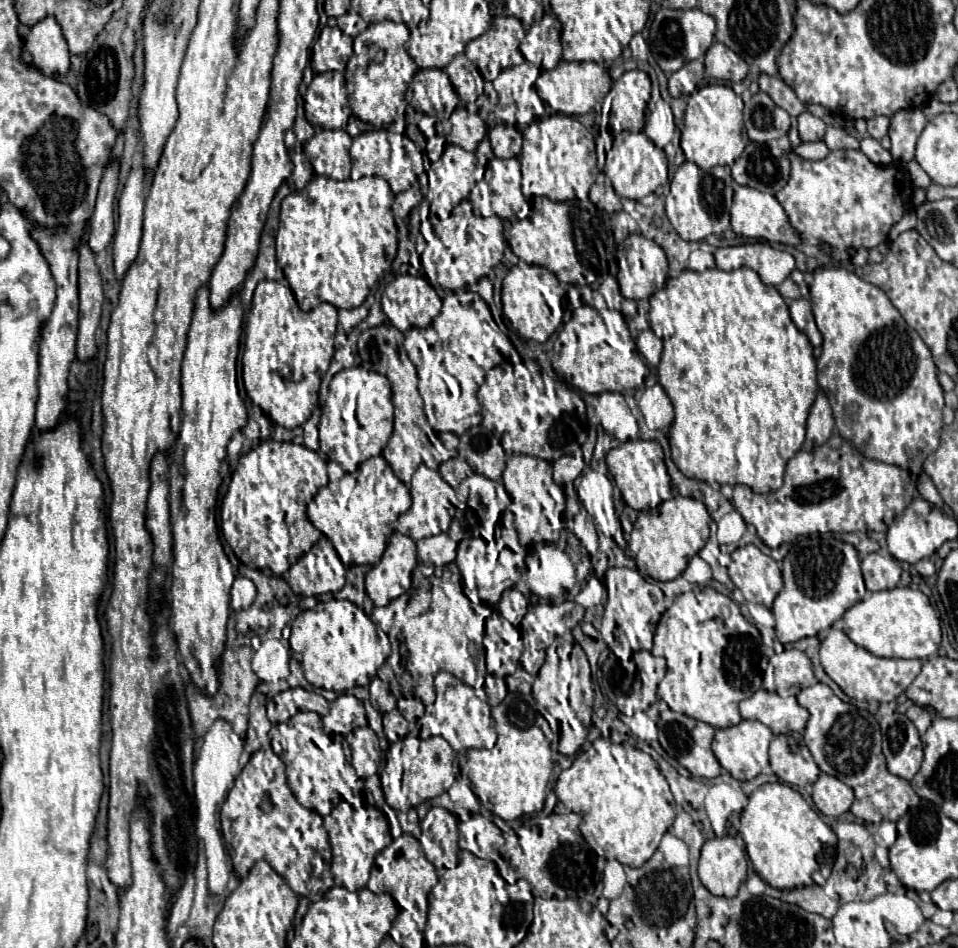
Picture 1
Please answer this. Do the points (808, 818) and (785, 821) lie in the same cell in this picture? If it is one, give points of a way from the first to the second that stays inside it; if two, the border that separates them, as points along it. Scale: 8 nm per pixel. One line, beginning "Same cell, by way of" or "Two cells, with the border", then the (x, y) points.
Same cell, by way of (797, 821)

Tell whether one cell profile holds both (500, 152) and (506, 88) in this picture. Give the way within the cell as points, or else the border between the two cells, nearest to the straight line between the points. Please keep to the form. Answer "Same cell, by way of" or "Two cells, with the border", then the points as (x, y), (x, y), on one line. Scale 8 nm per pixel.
Two cells, with the border (497, 122), (501, 122), (504, 124), (507, 123), (508, 125), (516, 126), (520, 129)

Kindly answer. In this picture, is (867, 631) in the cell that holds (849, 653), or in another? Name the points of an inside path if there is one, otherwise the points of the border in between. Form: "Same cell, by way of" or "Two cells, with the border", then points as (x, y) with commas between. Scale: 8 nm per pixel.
Two cells, with the border (840, 627), (847, 634), (851, 642), (861, 646), (861, 648), (865, 648), (865, 650), (868, 650), (875, 656), (881, 658), (919, 659), (923, 662)

